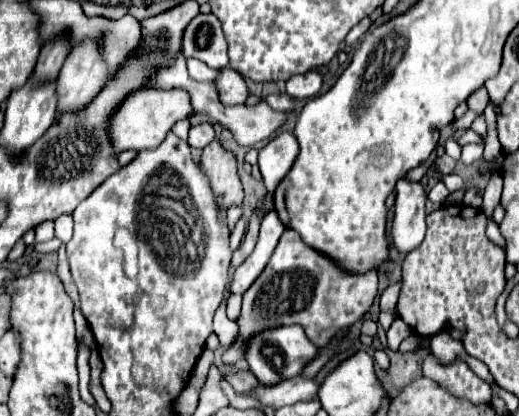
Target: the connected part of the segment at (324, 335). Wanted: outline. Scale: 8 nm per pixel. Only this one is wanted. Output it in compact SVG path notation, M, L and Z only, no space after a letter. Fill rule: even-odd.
M286 229L266 269L244 293L242 313L238 317L240 335L222 359L226 365L236 363L244 355L244 341L248 337L268 327L292 323L302 325L308 339L316 347L324 347L338 331L358 321L370 309L376 297L376 287L378 277L374 271L366 271L366 275L350 275L348 271L342 271L342 267L338 267L338 263L334 263L328 255L314 251L314 247L306 247L298 233Z

